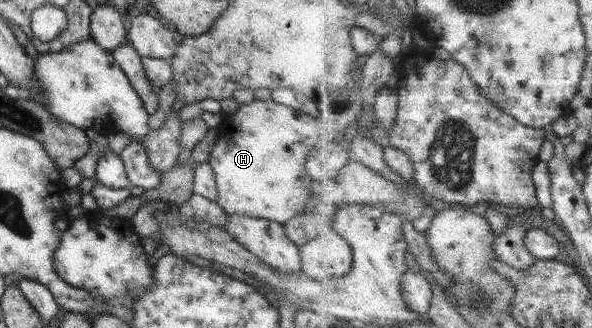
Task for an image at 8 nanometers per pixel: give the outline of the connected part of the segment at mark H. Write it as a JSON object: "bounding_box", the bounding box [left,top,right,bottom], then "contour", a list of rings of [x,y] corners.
{"bounding_box":[207,100,331,224],"contour":[[[253,100],[248,104],[240,104],[236,113],[230,117],[230,121],[226,123],[226,143],[222,145],[218,141],[218,151],[216,151],[216,145],[213,145],[211,154],[207,159],[207,163],[210,164],[212,173],[214,174],[214,182],[217,191],[217,196],[213,200],[216,202],[226,214],[238,214],[248,217],[255,217],[258,219],[273,221],[279,224],[283,224],[286,220],[292,219],[297,214],[302,213],[305,209],[307,200],[311,199],[312,191],[310,189],[310,179],[307,177],[305,171],[305,164],[308,152],[316,145],[321,144],[331,134],[330,127],[325,123],[319,114],[314,113],[310,108],[302,105],[298,110],[292,109],[292,107],[286,107],[286,105],[279,105],[272,100],[257,101]]]}

